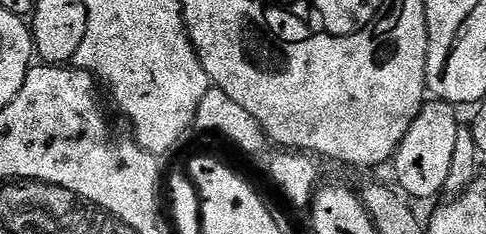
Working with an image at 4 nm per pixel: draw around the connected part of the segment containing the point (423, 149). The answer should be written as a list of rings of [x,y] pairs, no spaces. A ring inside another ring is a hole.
[[[425,102],[418,117],[410,125],[406,137],[402,137],[394,156],[394,164],[396,163],[396,179],[401,187],[399,190],[405,196],[432,199],[436,194],[439,196],[443,192],[446,177],[450,177],[450,160],[454,157],[454,144],[457,143],[458,133],[462,130],[462,123],[456,120],[456,111],[457,108],[450,103]]]

